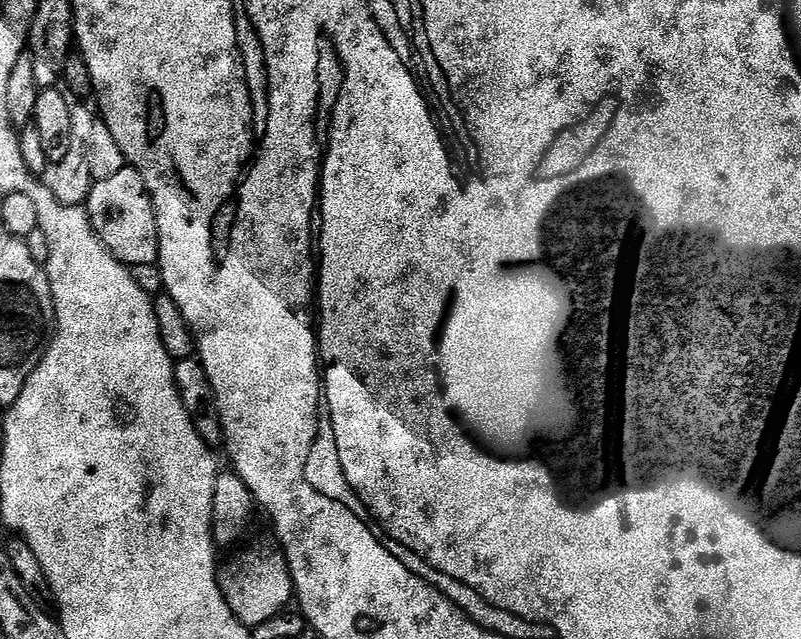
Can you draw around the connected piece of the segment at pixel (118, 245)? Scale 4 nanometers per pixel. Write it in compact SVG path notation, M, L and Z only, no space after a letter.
M125 166L111 178L95 181L88 195L86 211L96 237L108 247L114 258L129 266L159 261L160 235L156 211L146 190L146 182L136 168Z

